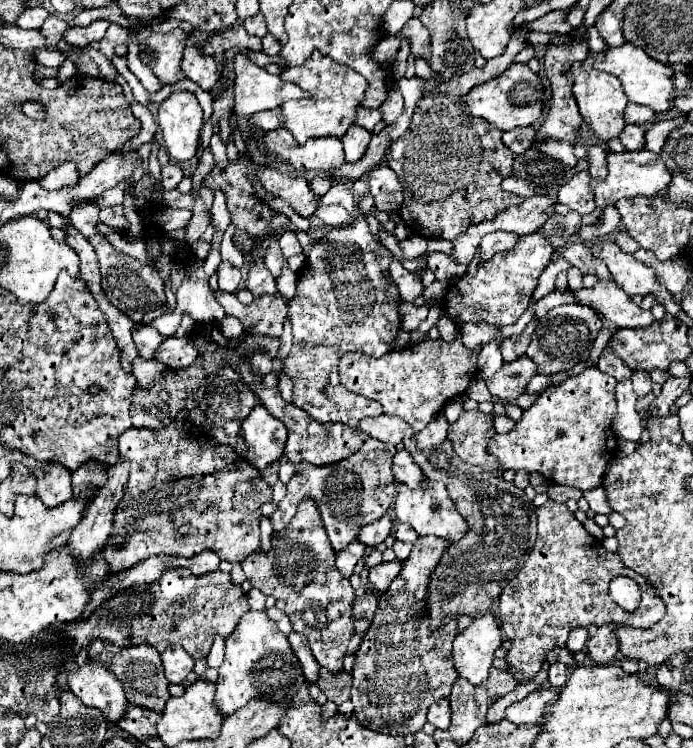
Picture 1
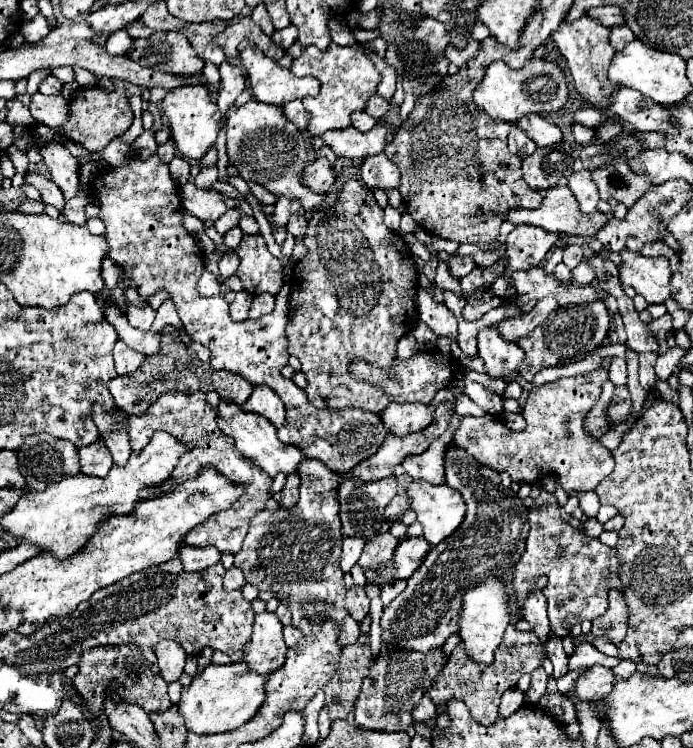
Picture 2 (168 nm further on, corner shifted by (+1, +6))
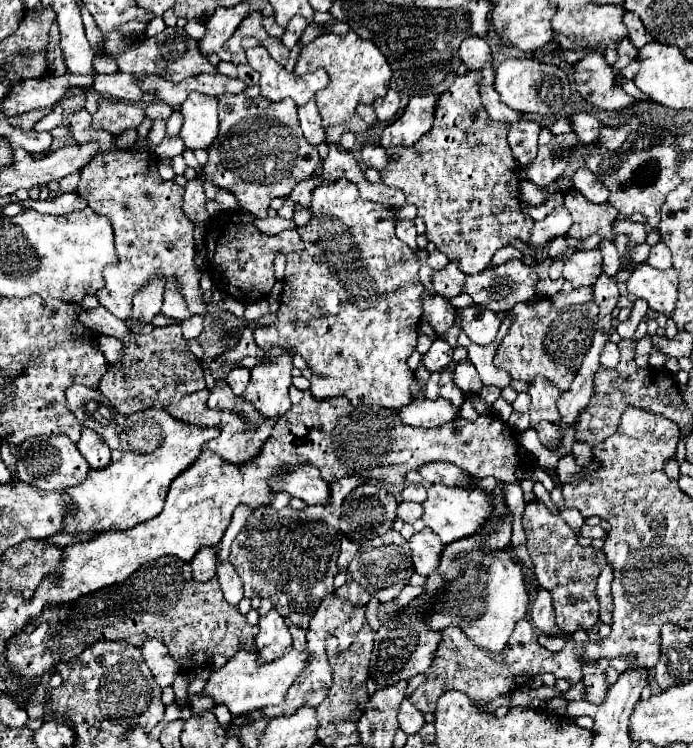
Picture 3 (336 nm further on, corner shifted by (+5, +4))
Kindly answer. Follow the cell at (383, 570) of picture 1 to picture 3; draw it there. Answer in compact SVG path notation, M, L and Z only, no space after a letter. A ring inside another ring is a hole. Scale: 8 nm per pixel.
M424 528L420 532L416 532L410 540L410 552L412 552L412 564L414 564L414 572L428 576L440 560L440 552L444 548L444 544L438 540L438 536L430 530Z

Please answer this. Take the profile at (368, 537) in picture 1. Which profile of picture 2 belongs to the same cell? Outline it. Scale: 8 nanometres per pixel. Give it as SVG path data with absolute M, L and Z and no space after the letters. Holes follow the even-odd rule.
M398 494L390 506L386 506L386 520L396 520L400 518L406 510L410 508L410 498L406 494Z

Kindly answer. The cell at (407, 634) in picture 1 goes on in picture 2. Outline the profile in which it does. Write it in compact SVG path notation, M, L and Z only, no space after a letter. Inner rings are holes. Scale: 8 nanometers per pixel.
M434 650L434 654L380 654L370 668L370 676L364 678L362 694L354 710L356 726L380 732L408 730L412 724L410 710L420 702L422 696L426 696L426 690L438 676L438 670L442 670L444 662L446 658L442 650Z

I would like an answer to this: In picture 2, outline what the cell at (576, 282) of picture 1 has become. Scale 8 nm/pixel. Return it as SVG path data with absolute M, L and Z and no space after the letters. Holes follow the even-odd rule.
M570 244L570 246L564 248L564 260L562 260L562 262L564 262L570 270L574 270L582 260L584 260L584 254L582 254L582 248L580 248L580 246Z

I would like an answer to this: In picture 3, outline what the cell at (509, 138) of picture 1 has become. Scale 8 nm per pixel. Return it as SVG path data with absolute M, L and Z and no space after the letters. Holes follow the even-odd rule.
M522 120L514 126L510 126L508 142L510 142L514 158L518 160L520 166L526 166L536 156L538 132L540 132L540 126L530 120Z

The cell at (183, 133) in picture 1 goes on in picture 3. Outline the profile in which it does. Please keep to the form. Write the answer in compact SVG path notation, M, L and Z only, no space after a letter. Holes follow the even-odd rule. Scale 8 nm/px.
M190 92L190 96L180 104L178 112L184 118L180 138L186 148L210 148L218 136L218 100L202 94Z

